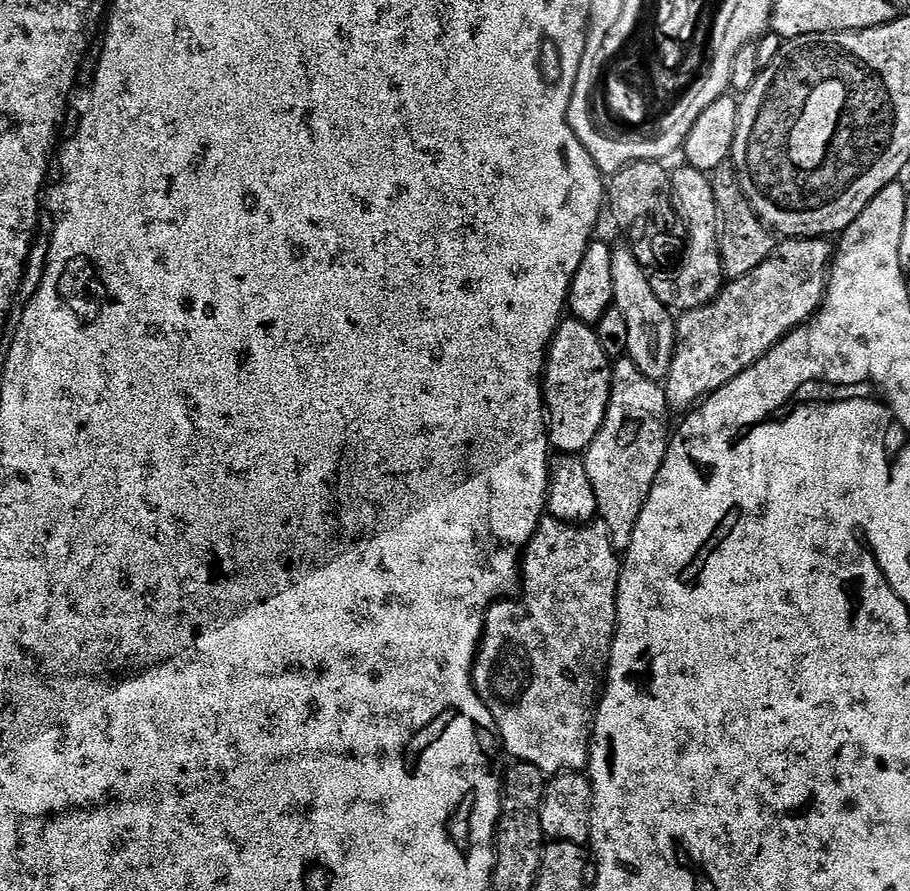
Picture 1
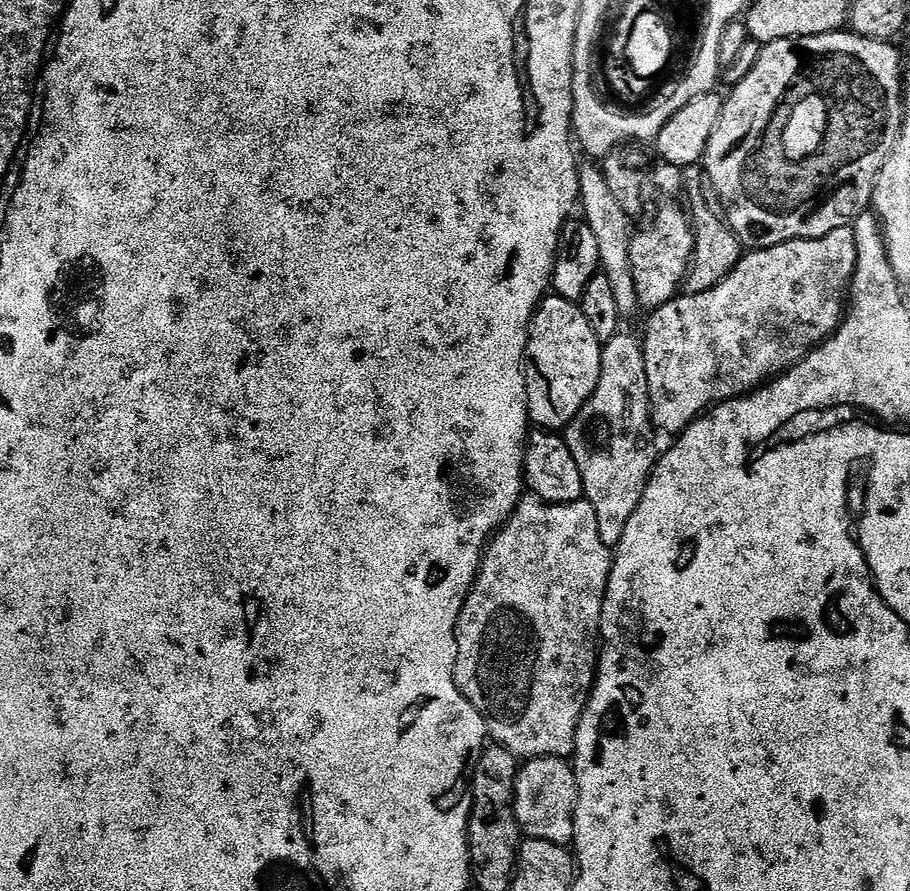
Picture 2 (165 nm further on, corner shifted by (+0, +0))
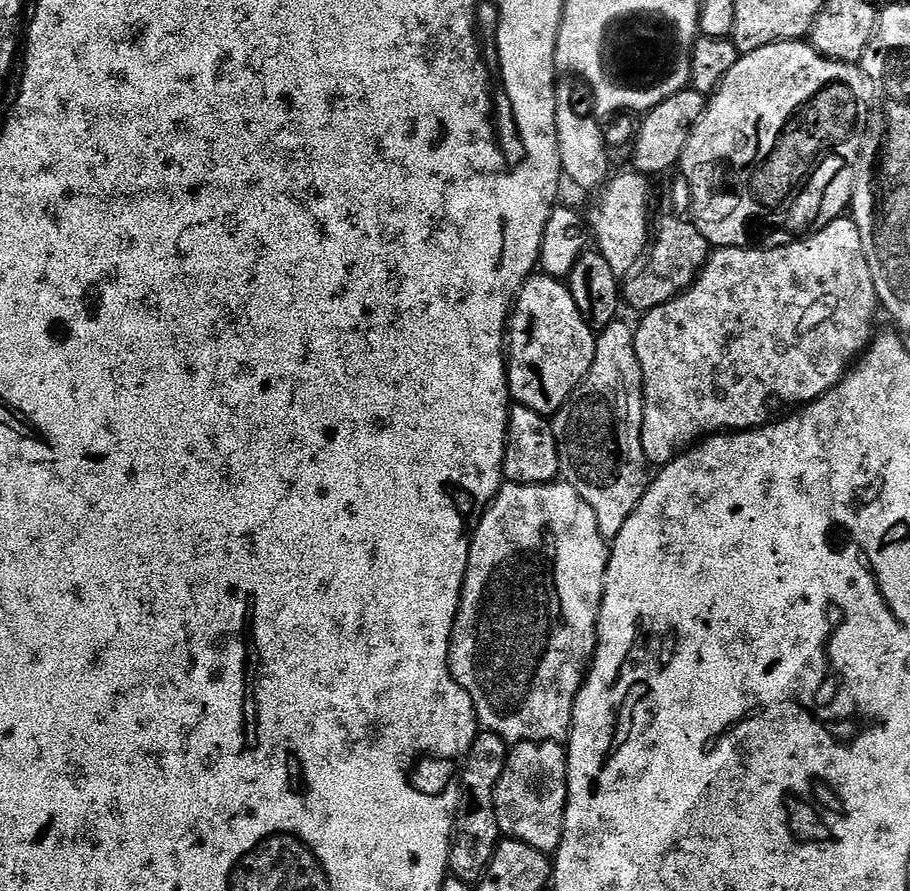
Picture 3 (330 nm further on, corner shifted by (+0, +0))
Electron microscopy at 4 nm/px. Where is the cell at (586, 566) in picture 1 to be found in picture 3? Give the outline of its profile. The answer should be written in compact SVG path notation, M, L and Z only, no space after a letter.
M567 482L550 484L505 483L492 499L491 504L480 513L478 523L471 529L468 541L468 565L464 585L460 591L460 605L452 627L452 644L448 648L448 668L454 679L465 685L476 707L476 719L485 729L499 734L509 745L524 740L563 741L572 729L572 711L576 695L584 684L592 655L596 653L596 619L600 613L600 596L604 592L604 575L608 569L610 548L598 530L594 510Z

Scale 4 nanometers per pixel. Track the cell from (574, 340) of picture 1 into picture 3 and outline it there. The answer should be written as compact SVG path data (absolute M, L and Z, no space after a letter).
M543 274L529 276L516 295L506 329L506 367L511 399L537 414L556 413L586 378L594 362L596 338L597 333L584 321L571 296L571 290L563 279Z

